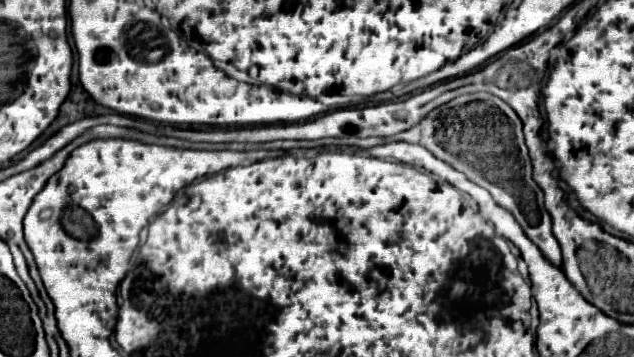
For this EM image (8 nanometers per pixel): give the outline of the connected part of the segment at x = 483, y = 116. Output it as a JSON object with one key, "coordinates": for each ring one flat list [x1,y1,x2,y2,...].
{"coordinates":[[487,92,465,94,433,110,427,118,423,118,417,126,413,126,413,130,407,130,405,134,395,134,393,138,367,140,361,140,358,136,324,138,315,140,315,146,318,149,333,145,368,149,379,144,389,144,393,140,421,144,437,158,461,170,469,180,489,190,493,200,513,214,523,232,529,236,533,244,539,246,545,258,561,268,561,250,559,242,551,232,551,216,543,206,543,190,537,186,537,182,533,182,533,166,523,138,523,124,509,104]]}

